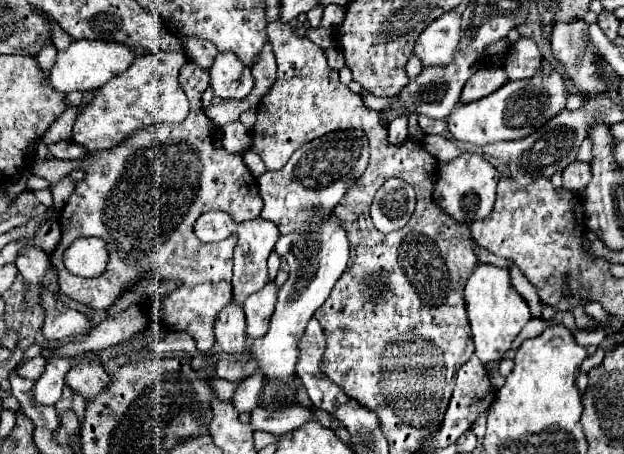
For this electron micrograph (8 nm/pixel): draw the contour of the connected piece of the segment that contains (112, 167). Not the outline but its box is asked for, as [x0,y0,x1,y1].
[32,62,262,354]

